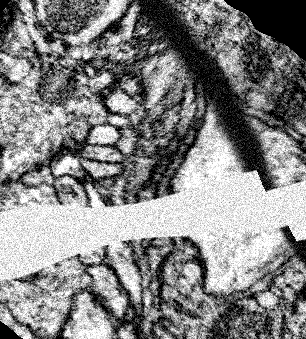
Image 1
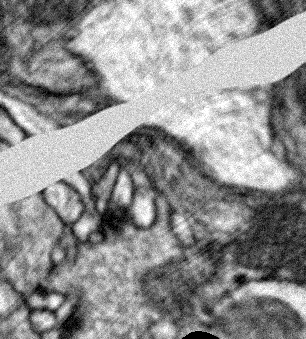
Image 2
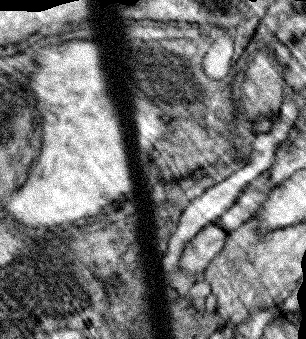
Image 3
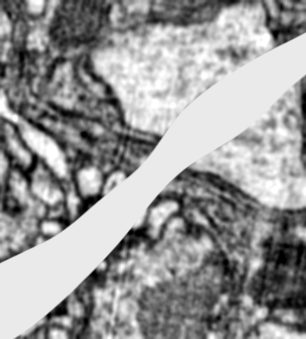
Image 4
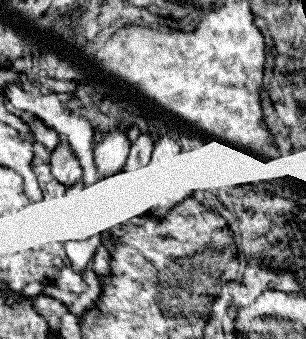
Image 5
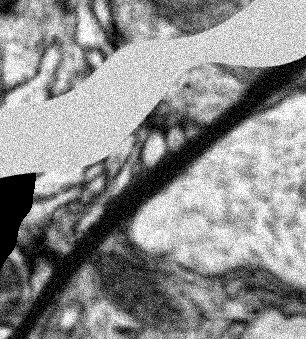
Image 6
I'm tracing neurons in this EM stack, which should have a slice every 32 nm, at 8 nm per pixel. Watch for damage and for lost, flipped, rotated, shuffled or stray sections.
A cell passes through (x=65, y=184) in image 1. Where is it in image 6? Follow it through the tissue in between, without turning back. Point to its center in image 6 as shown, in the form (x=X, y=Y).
(x=119, y=154)

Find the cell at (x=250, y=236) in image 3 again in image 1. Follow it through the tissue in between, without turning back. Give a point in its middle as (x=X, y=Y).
(x=43, y=301)

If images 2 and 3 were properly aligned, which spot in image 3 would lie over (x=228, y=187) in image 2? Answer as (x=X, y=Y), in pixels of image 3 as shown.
(x=94, y=219)

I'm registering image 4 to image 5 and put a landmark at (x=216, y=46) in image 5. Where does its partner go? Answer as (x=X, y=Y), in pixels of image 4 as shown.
(x=232, y=38)

